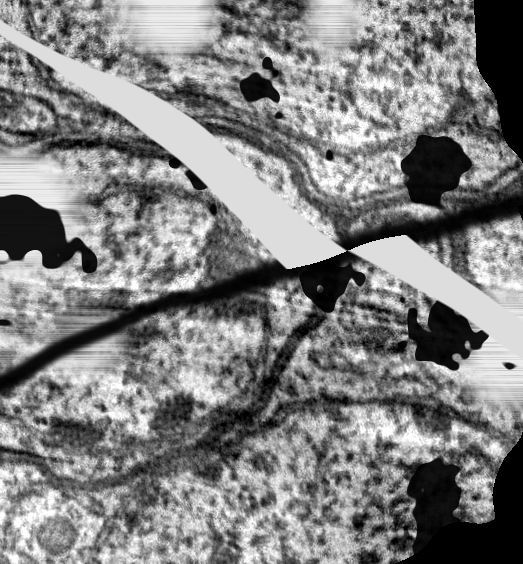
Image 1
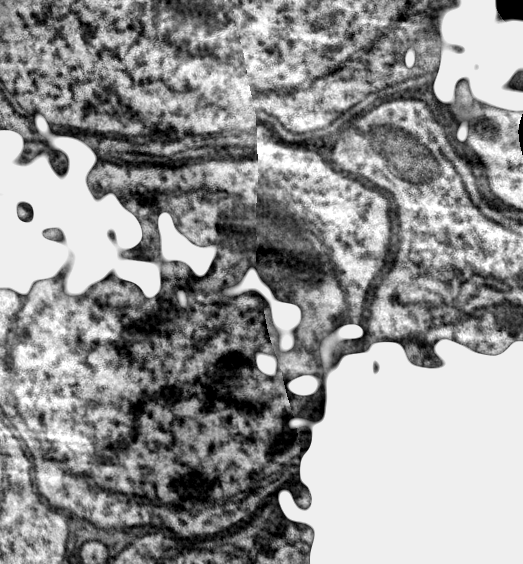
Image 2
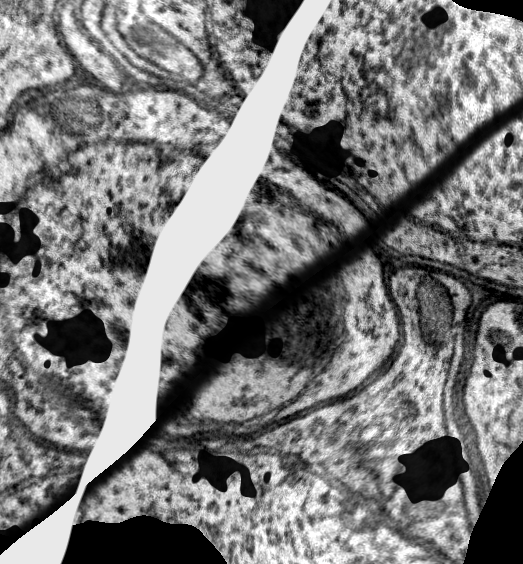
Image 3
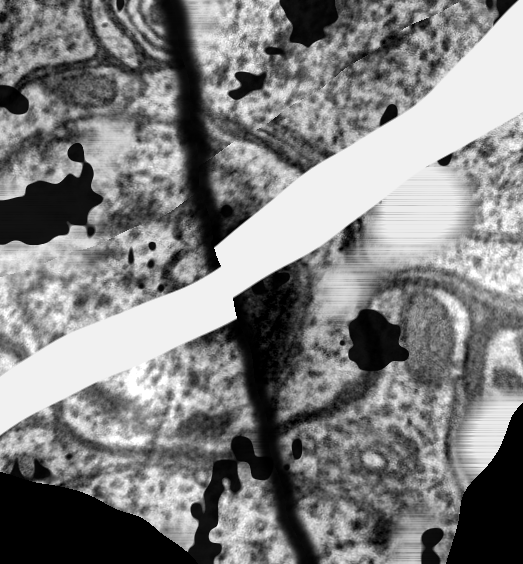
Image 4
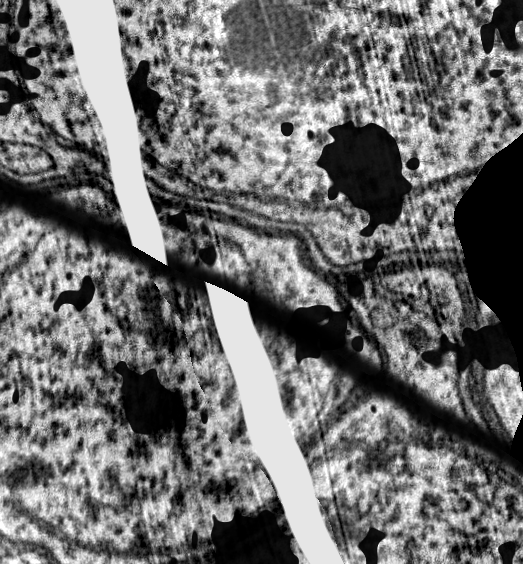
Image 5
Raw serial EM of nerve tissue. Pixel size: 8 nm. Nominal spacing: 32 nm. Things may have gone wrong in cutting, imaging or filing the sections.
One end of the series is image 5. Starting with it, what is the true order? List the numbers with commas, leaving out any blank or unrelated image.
5, 2, 1, 3, 4

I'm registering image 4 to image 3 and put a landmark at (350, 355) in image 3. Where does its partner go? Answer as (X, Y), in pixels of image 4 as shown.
(311, 373)

